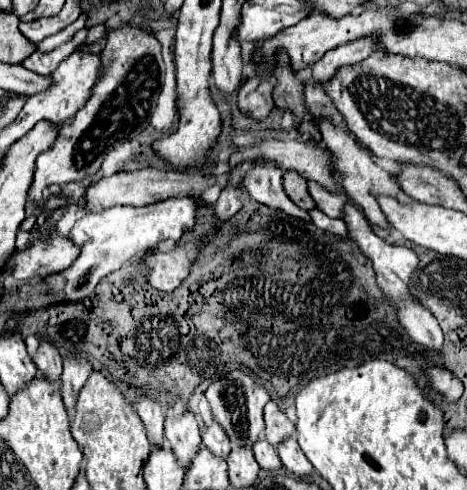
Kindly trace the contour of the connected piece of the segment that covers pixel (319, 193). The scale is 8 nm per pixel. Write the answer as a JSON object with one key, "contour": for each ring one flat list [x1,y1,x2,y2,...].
{"contour":[[309,181,309,193,315,199,317,209,321,209,325,215,329,215,333,219,341,217,343,203,355,204,345,193,329,193,327,189,319,187,319,183,315,183,315,181]]}

